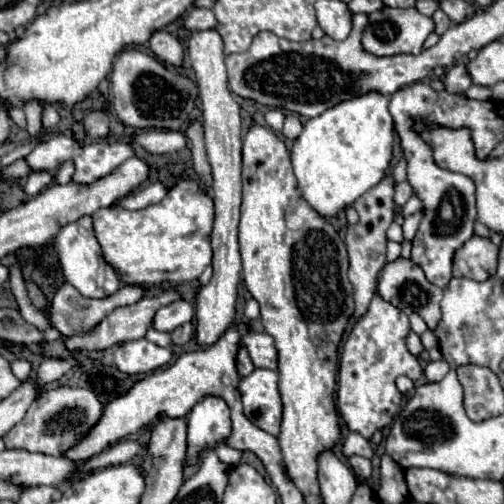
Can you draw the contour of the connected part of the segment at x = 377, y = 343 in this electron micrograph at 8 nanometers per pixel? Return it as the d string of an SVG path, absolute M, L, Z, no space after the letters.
M374 296L368 312L354 324L348 335L338 368L338 412L348 430L372 438L376 430L386 428L402 406L402 392L396 388L398 376L422 376L422 366L406 348L410 334L408 316L390 302Z

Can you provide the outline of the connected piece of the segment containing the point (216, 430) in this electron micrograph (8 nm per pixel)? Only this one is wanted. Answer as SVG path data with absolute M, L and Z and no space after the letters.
M206 396L188 414L188 464L196 462L196 456L204 448L224 444L232 430L230 410L218 396Z

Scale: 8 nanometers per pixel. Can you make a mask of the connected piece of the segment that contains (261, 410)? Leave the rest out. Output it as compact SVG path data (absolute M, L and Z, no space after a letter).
M256 368L240 380L244 414L264 432L278 436L282 422L282 402L278 394L278 372Z

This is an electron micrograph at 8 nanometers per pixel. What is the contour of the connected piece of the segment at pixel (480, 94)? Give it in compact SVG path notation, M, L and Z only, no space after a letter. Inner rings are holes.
M472 84L472 86L466 90L466 96L468 96L468 98L474 98L474 100L490 100L490 98L492 98L492 88Z

